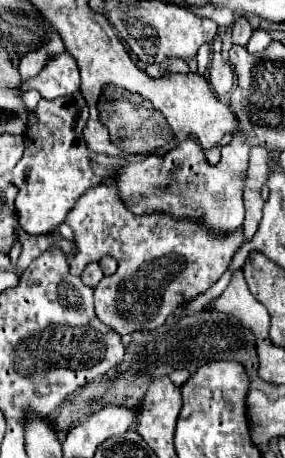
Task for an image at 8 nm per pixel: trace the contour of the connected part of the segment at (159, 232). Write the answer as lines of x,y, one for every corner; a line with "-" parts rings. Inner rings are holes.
102,183
76,203
72,213
66,217
66,223
74,231
74,241
78,247
78,255
70,260
70,273
80,276
90,261
100,261
104,255
116,257
118,271
110,277
104,277
98,287
94,289
94,303
96,303
96,315
102,323
112,327
116,333
126,335
142,329
156,329
160,327
166,317
176,311
184,301
194,299
196,295
204,293
208,287
212,287
220,275
230,265
234,251
244,243
244,231
242,227
236,229
236,233
228,233
228,237
212,237
208,233
208,227
202,219
192,221
190,217
172,217
168,213
144,213
134,215
128,205
118,195
118,189
114,183

